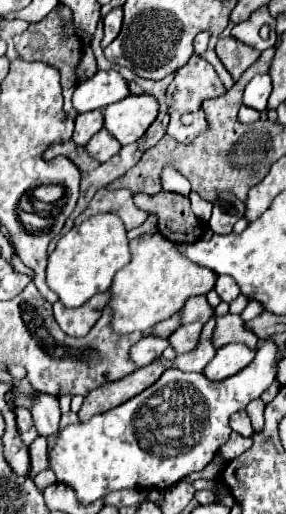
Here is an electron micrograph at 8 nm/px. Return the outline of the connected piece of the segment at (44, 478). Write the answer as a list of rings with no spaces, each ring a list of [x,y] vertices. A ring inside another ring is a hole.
[[[44,469],[44,471],[40,471],[40,473],[34,477],[34,483],[36,483],[36,487],[38,487],[40,491],[44,491],[48,485],[56,483],[56,475],[52,473],[52,469]]]

